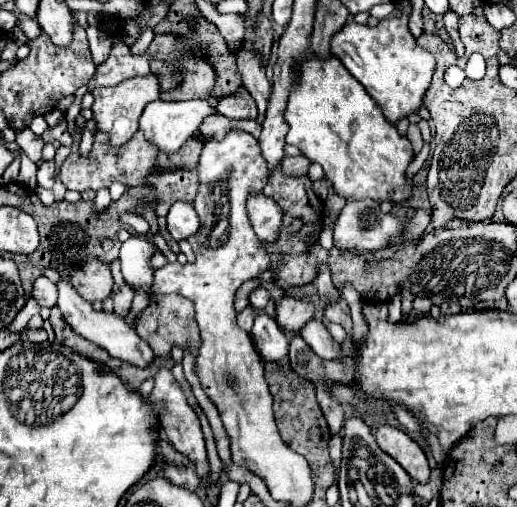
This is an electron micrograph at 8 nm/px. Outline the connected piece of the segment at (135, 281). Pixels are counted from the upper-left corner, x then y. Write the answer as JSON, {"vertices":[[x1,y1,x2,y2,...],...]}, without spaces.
{"vertices":[[133,235,121,245,121,273,129,287,141,289,153,283,153,269,149,265,153,251,153,245,137,235]]}

